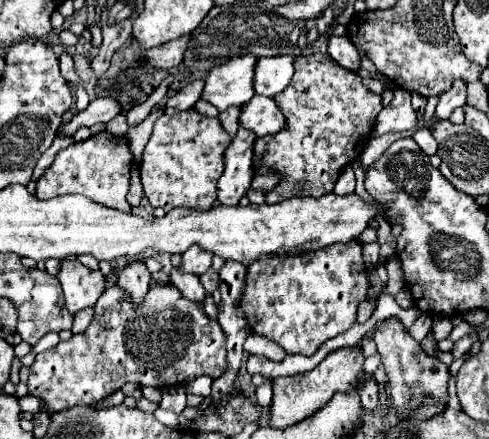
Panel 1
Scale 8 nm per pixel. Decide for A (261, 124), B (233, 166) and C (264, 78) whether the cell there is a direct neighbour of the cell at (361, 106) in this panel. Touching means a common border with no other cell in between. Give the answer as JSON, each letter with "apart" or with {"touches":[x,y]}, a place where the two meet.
{"A":{"touches":[282,115]},"B":{"touches":[252,157]},"C":{"touches":[291,77]}}

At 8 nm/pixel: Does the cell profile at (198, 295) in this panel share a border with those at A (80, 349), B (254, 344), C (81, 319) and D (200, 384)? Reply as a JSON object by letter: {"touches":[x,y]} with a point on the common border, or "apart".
{"A":{"touches":[184,296]},"B":"apart","C":"apart","D":"apart"}

